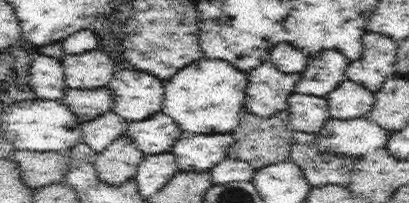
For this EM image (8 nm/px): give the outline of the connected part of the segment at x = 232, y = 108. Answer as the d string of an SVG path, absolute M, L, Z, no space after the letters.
M200 58L198 63L182 69L174 79L166 83L164 113L168 113L184 131L202 135L232 133L242 121L242 109L246 103L248 75L224 60Z

